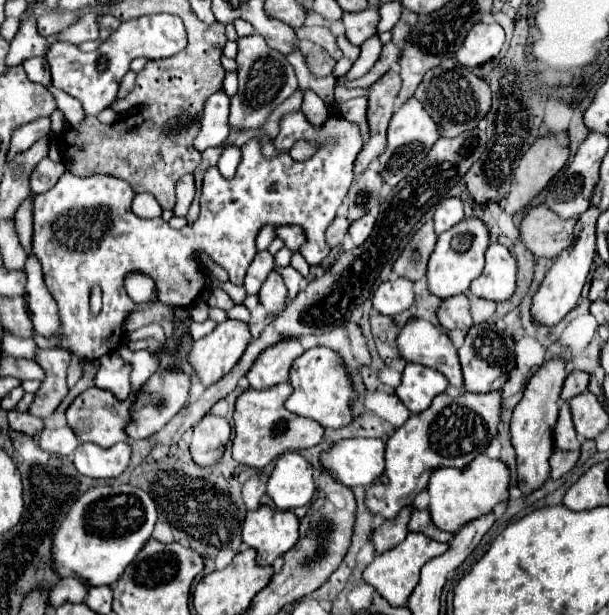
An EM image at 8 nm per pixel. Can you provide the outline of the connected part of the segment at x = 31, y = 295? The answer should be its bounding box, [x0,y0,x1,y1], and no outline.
[25,252,59,338]

